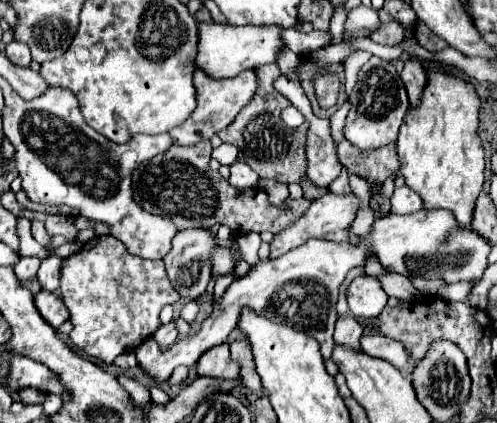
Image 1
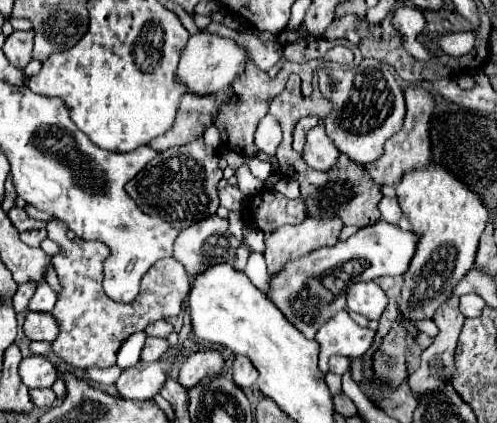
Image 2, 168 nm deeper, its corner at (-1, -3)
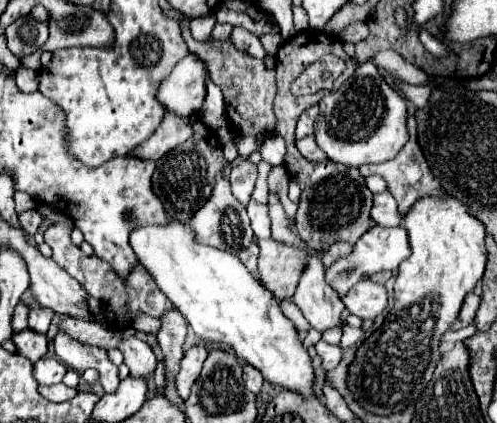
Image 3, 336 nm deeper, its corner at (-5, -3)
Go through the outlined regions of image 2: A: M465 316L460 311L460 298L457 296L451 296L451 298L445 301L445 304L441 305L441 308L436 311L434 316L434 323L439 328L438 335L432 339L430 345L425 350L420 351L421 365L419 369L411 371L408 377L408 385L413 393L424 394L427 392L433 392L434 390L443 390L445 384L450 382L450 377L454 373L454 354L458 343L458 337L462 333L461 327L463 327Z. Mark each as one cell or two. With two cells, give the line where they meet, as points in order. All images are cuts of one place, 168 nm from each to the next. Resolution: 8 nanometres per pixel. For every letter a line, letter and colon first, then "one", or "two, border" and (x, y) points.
A: one

